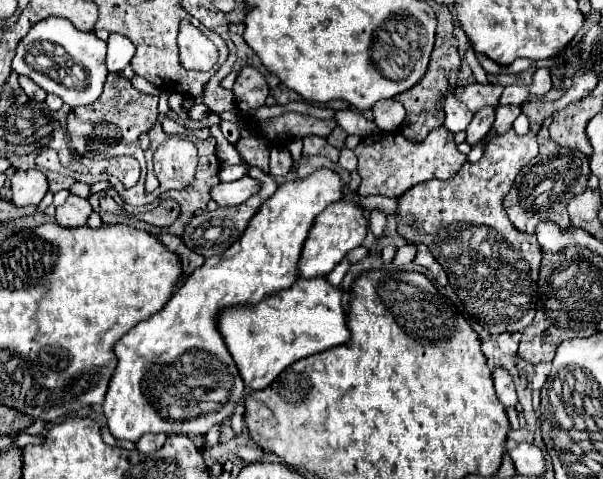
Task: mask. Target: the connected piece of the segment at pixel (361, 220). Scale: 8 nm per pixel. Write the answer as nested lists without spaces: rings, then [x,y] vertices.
[[[344,200],[330,204],[324,212],[320,212],[314,218],[314,224],[308,232],[308,238],[302,246],[302,254],[298,260],[298,276],[314,278],[314,276],[330,274],[350,250],[358,248],[364,242],[366,230],[368,230],[368,220],[364,212],[358,208],[358,204]]]

